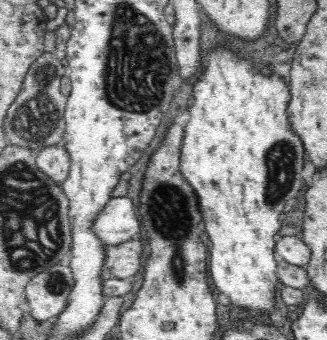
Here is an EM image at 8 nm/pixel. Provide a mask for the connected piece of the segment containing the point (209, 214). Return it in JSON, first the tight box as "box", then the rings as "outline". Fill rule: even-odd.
{"box":[180,46,305,314],"outline":[[[212,46],[210,53],[205,57],[206,70],[202,72],[202,76],[193,84],[192,92],[194,102],[189,106],[188,112],[190,120],[184,127],[184,138],[180,153],[180,170],[184,178],[192,185],[202,220],[205,224],[205,232],[208,233],[212,245],[210,247],[210,276],[212,282],[220,293],[225,294],[231,300],[231,307],[238,306],[242,310],[254,310],[254,312],[262,312],[262,314],[270,314],[274,312],[274,296],[276,296],[276,284],[278,284],[277,264],[274,259],[275,242],[274,235],[282,226],[281,215],[284,206],[288,200],[296,198],[298,191],[302,190],[302,166],[305,166],[305,152],[302,146],[302,140],[290,130],[290,120],[288,120],[288,102],[290,102],[290,89],[286,81],[276,74],[262,75],[254,72],[252,66],[254,62],[248,58],[240,58],[238,52],[224,48],[224,46]]]}

